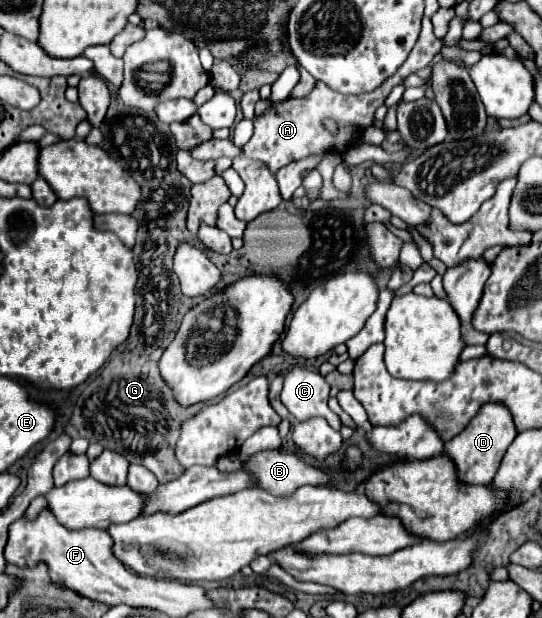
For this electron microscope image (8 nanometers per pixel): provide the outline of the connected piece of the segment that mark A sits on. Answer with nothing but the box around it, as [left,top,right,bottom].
[242,16,444,172]

